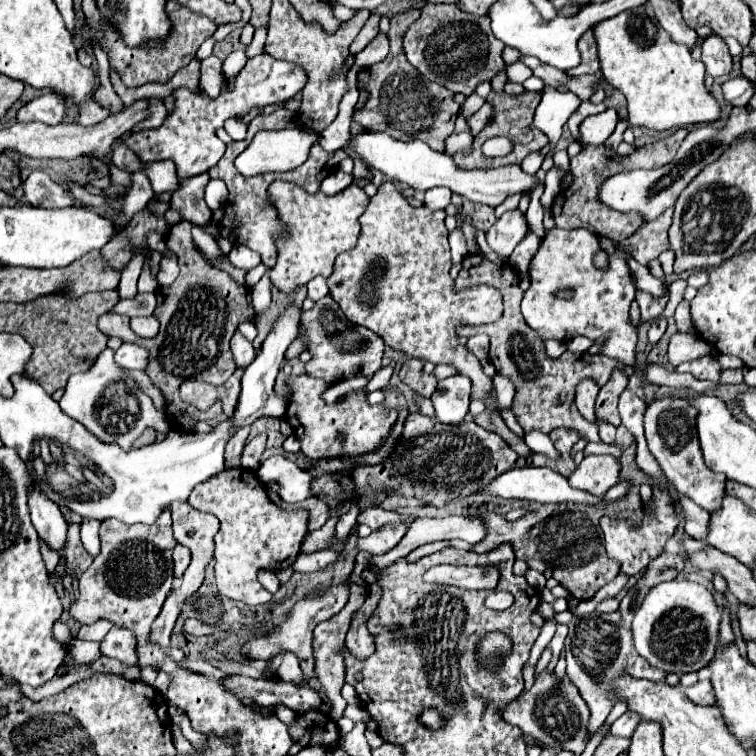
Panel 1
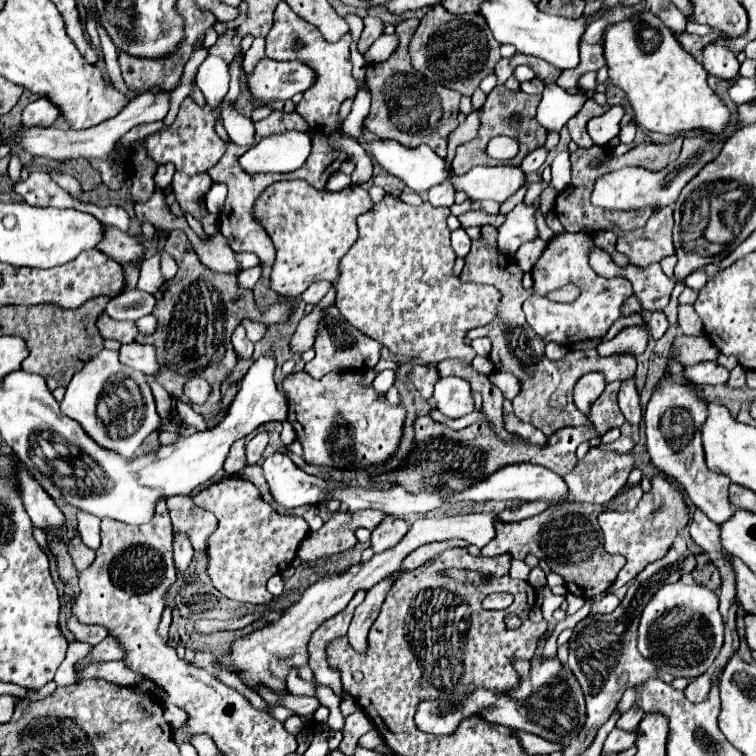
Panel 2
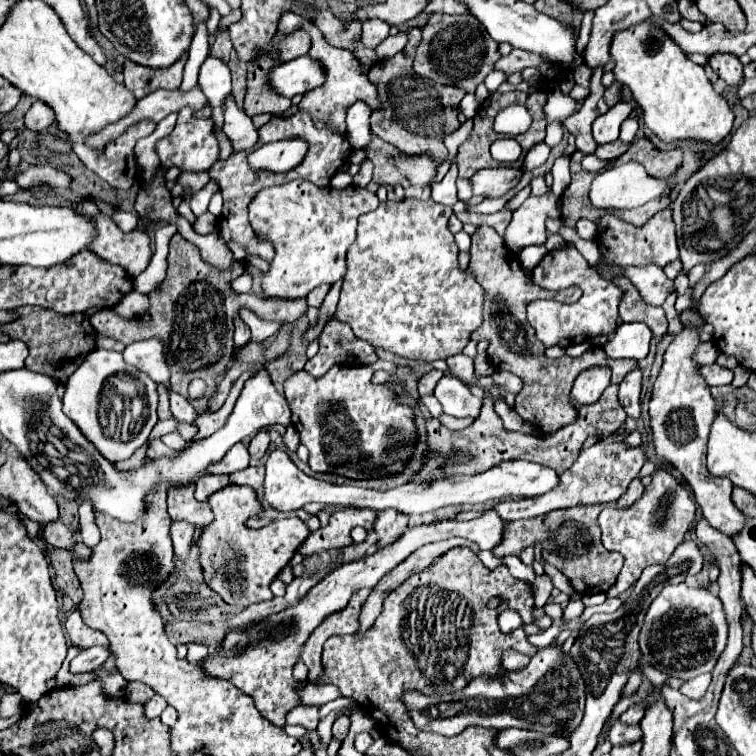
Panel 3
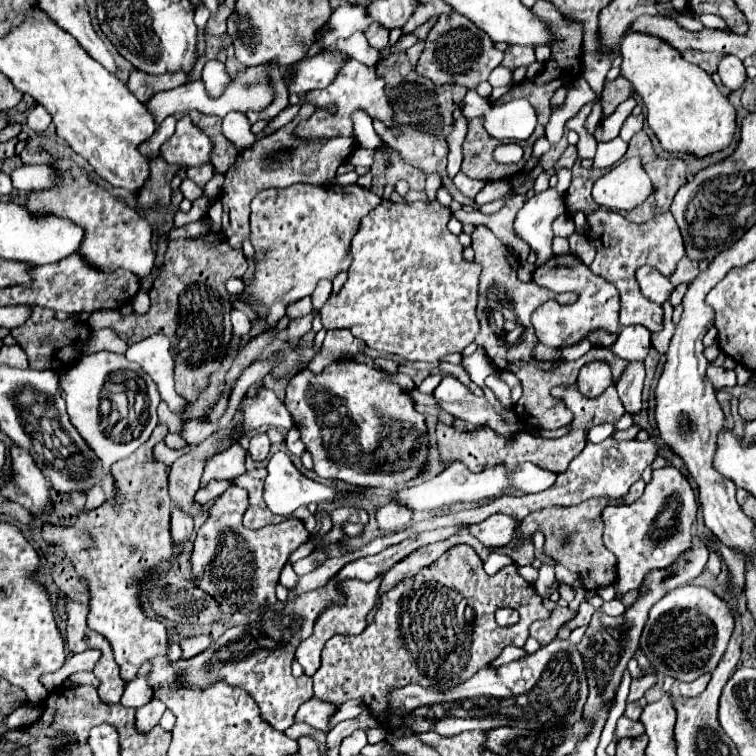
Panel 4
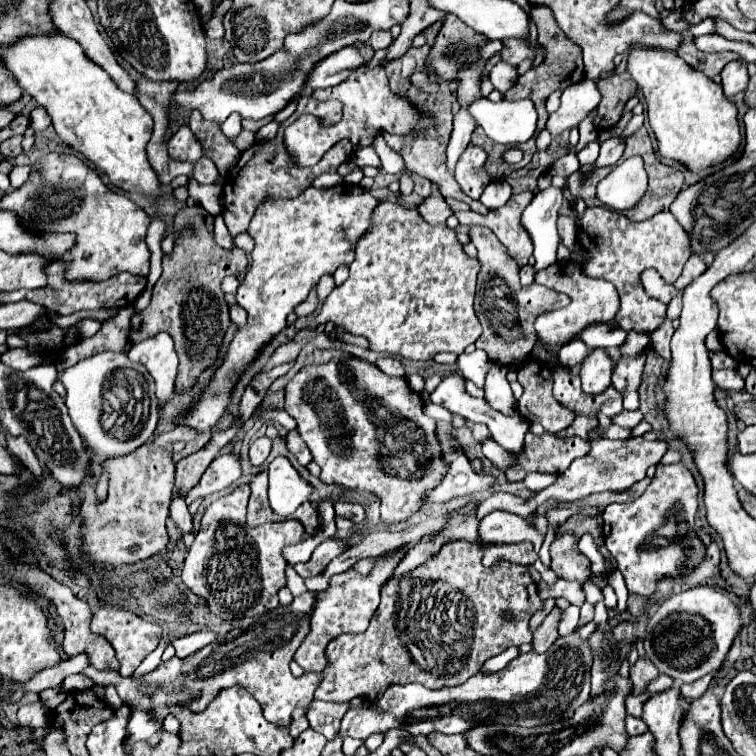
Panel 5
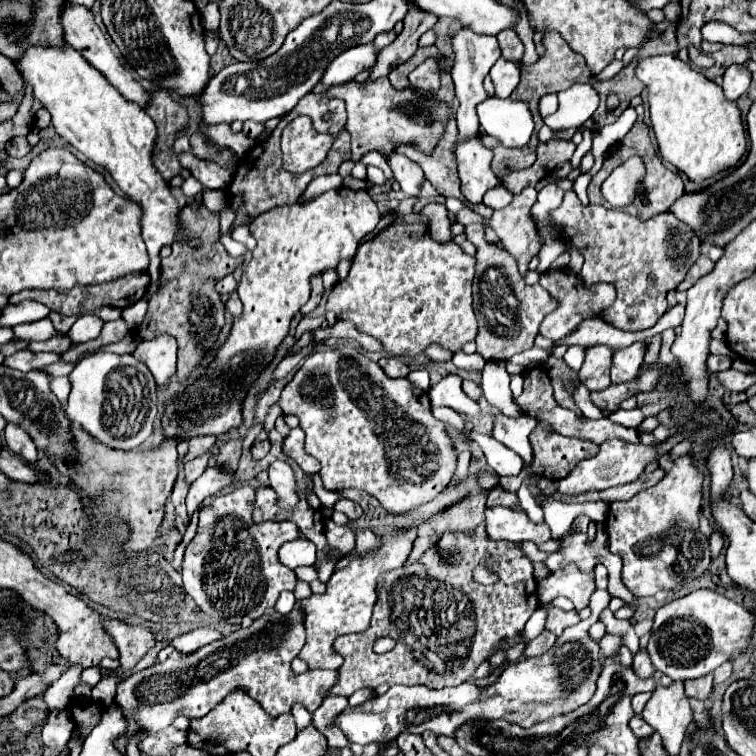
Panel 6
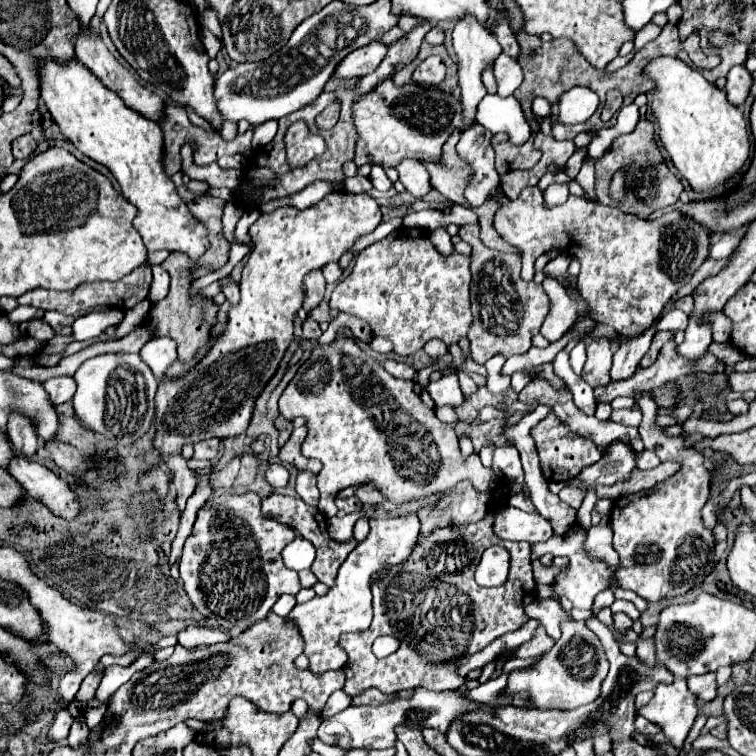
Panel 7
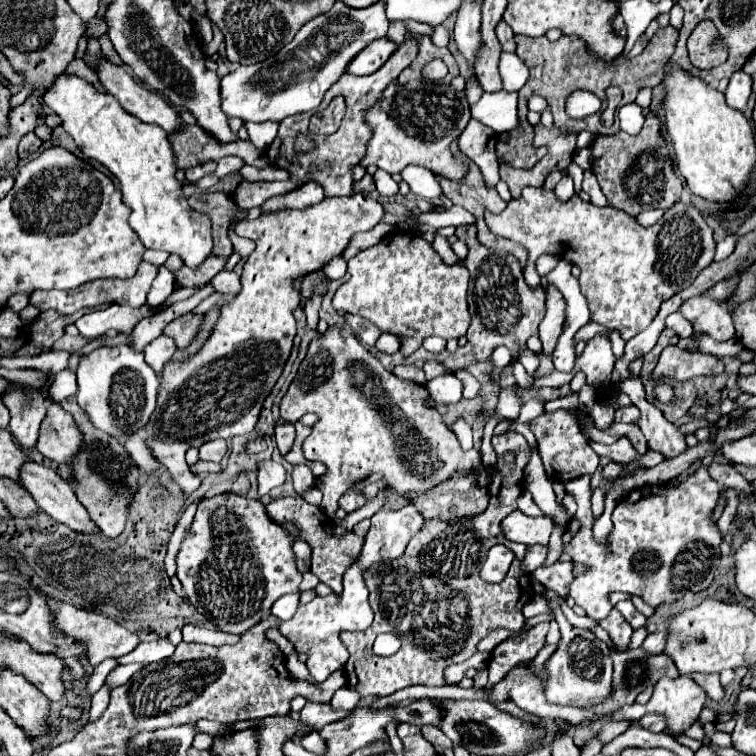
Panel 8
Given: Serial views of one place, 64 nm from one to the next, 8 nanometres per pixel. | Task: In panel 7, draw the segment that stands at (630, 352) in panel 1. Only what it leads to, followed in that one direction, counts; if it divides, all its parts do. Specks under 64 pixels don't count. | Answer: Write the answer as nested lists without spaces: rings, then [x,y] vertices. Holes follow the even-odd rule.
[[[544,278],[542,282],[546,294],[550,296],[550,312],[540,328],[540,334],[550,340],[556,342],[558,338],[562,338],[576,322],[580,316],[590,312],[590,306],[584,298],[572,298],[568,294],[568,288],[564,284],[560,284],[554,278]]]

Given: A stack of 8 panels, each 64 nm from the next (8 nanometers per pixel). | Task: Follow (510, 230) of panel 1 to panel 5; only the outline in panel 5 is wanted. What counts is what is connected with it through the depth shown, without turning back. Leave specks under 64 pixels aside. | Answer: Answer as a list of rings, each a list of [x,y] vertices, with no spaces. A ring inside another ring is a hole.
[[[550,186],[542,192],[536,192],[532,202],[522,212],[520,222],[534,244],[534,258],[540,262],[540,270],[556,262],[556,248],[560,242],[556,232],[556,218],[562,204],[562,190]]]

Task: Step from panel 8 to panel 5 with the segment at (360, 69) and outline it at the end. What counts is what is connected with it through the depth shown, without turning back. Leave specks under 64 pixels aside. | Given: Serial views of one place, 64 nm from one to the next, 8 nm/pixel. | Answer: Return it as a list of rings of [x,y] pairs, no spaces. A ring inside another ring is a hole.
[[[346,46],[338,52],[332,52],[330,56],[322,58],[318,64],[314,64],[304,86],[308,86],[308,88],[336,86],[340,80],[344,80],[344,76],[348,76],[348,72],[352,68],[356,68],[356,64],[364,64],[364,60],[360,60],[360,54],[356,52],[356,48]]]

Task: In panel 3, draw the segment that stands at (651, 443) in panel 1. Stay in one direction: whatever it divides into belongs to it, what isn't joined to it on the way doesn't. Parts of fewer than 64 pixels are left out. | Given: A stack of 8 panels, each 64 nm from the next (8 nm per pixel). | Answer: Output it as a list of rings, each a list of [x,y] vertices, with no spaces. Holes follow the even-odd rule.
[[[684,328],[664,354],[664,364],[660,376],[654,382],[650,398],[650,432],[652,444],[660,464],[668,464],[682,474],[686,484],[692,488],[696,504],[702,508],[702,516],[720,532],[732,536],[744,526],[744,514],[732,504],[730,492],[732,482],[728,478],[712,476],[706,468],[706,440],[712,416],[716,414],[716,402],[710,396],[708,384],[698,376],[698,364],[692,362],[692,352],[698,344],[698,334],[690,328]]]

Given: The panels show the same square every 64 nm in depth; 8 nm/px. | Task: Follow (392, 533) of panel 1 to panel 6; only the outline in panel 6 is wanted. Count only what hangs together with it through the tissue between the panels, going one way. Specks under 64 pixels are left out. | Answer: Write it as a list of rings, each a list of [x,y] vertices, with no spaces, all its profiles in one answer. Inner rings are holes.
[[[354,346],[312,354],[282,390],[280,406],[284,414],[294,414],[300,420],[300,428],[306,432],[304,448],[320,462],[320,476],[326,490],[364,488],[392,516],[408,514],[432,500],[448,486],[456,468],[458,456],[452,440],[446,436],[444,424],[430,414],[426,392],[414,388],[406,378],[386,376],[378,362],[360,356]],[[374,384],[380,392],[370,392]]]

